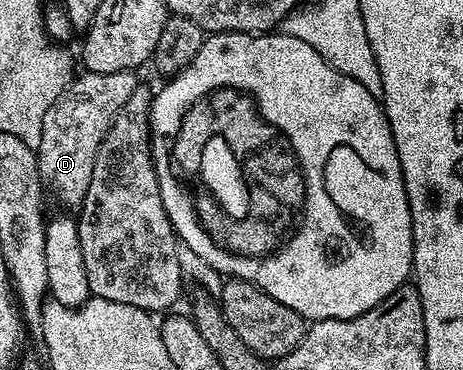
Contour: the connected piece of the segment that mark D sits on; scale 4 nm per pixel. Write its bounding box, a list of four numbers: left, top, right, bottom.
[35,73,139,207]

